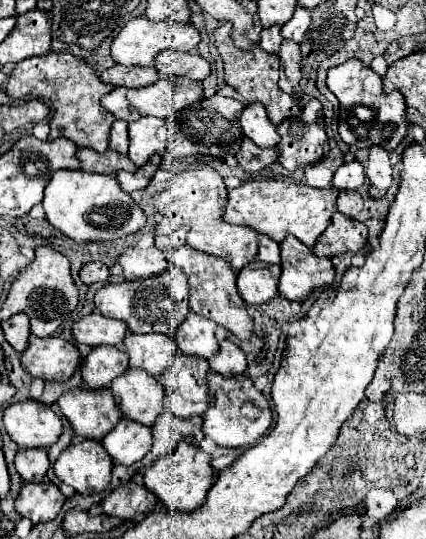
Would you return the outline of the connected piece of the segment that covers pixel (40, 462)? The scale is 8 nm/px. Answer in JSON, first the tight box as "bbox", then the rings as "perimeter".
{"bbox":[16,449,48,483],"perimeter":[[[20,449],[16,453],[16,471],[28,483],[38,483],[48,471],[48,455],[44,449]]]}

